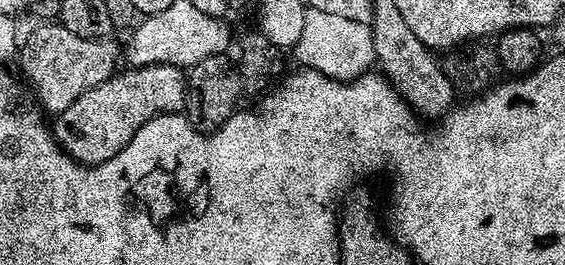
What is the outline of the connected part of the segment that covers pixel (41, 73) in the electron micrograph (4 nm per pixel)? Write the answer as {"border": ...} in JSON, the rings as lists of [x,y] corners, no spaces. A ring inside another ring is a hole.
{"border":[[[43,23],[40,25],[43,26],[27,42],[25,40],[22,42],[17,53],[17,60],[19,59],[19,65],[23,68],[24,73],[22,76],[36,102],[48,114],[51,112],[51,115],[58,115],[61,111],[65,111],[65,107],[69,107],[69,103],[73,103],[73,99],[77,99],[85,91],[105,83],[110,77],[115,76],[117,72],[115,64],[121,61],[121,45],[120,42],[118,45],[111,37],[95,37],[94,39],[78,37],[73,35],[73,31],[66,29],[62,23]]]}

